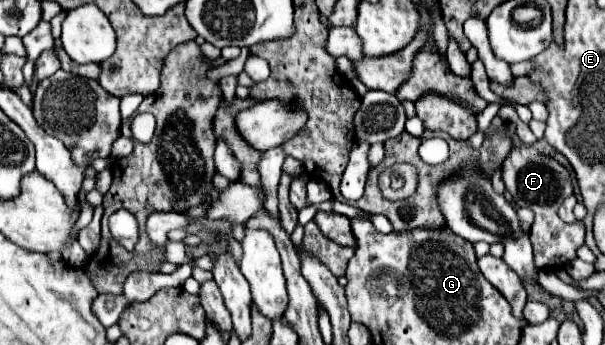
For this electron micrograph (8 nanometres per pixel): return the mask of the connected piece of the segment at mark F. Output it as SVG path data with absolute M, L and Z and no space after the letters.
M519 146L509 152L503 162L503 182L513 194L517 206L529 206L535 212L535 222L531 226L531 244L535 250L535 266L539 269L564 267L577 254L577 248L584 244L585 226L582 221L572 224L563 222L557 214L561 202L573 194L573 184L569 170L563 168L551 156L541 156L533 146Z

